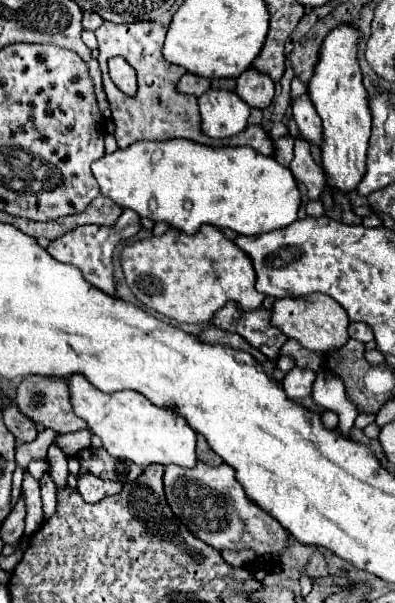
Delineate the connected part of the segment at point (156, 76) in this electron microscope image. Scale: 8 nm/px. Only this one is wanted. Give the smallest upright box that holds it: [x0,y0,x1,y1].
[96,22,274,156]

